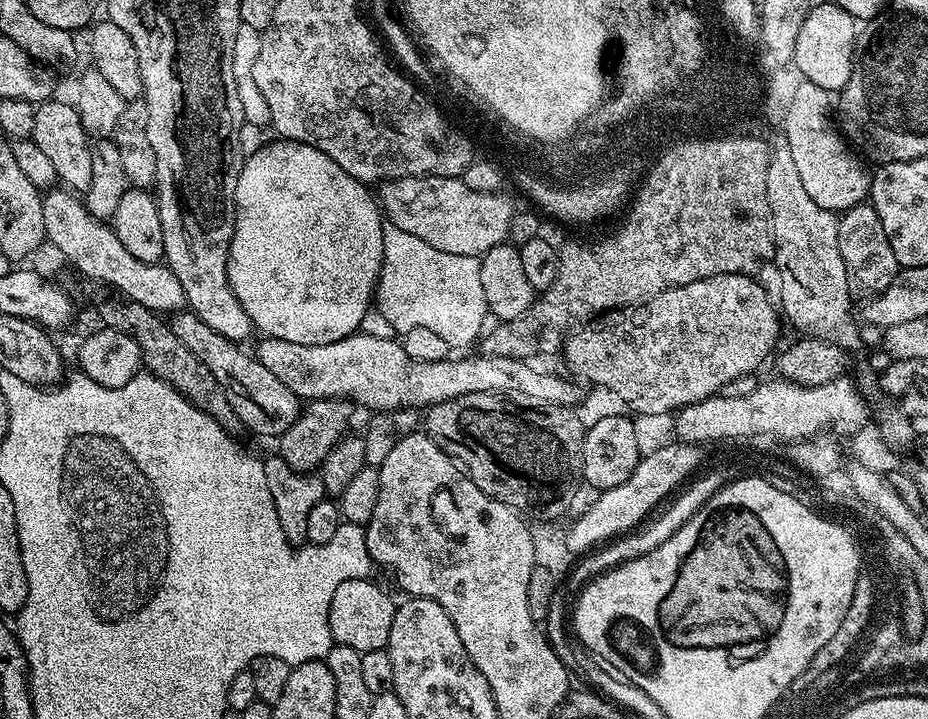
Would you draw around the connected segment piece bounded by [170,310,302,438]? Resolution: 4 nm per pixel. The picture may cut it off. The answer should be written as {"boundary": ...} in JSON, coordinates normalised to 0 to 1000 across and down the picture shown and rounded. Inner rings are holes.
{"boundary":[[[205,431],[184,435],[183,449],[189,467],[205,481],[209,492],[231,520],[231,531],[239,537],[239,548],[244,548],[244,559],[248,559],[248,570],[259,583],[260,591],[280,606],[300,609],[313,594],[325,572],[325,558],[313,542],[313,537],[304,537],[282,503],[276,501],[270,488],[262,490],[260,480],[253,473],[246,473],[239,465],[226,459],[218,442],[213,442]]]}

